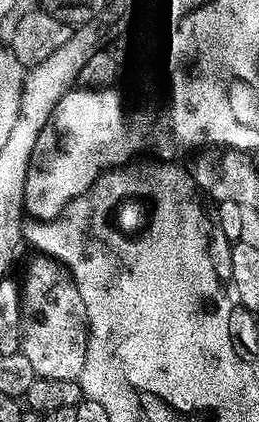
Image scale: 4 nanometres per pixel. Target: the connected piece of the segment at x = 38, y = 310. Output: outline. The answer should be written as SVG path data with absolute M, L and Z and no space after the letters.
M48 257L41 259L23 279L21 305L21 350L43 378L77 380L89 349L89 319L79 290L64 264Z

